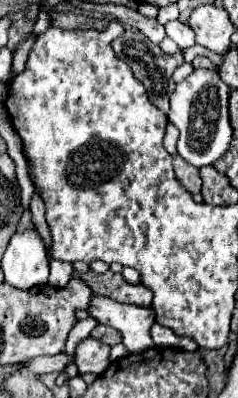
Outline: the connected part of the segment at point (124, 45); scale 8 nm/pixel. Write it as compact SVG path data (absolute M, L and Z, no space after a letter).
M125 26L123 36L115 38L115 40L111 42L111 46L113 46L115 54L131 66L135 78L145 86L145 90L147 90L147 94L149 94L149 100L167 114L167 112L169 112L169 96L171 96L171 92L175 90L175 82L173 82L171 74L173 74L173 70L175 70L177 66L183 64L183 54L181 54L181 52L177 52L177 54L173 54L173 56L165 54L157 44L149 42L147 36L143 36L139 30L135 30L135 28L131 28L131 26Z

